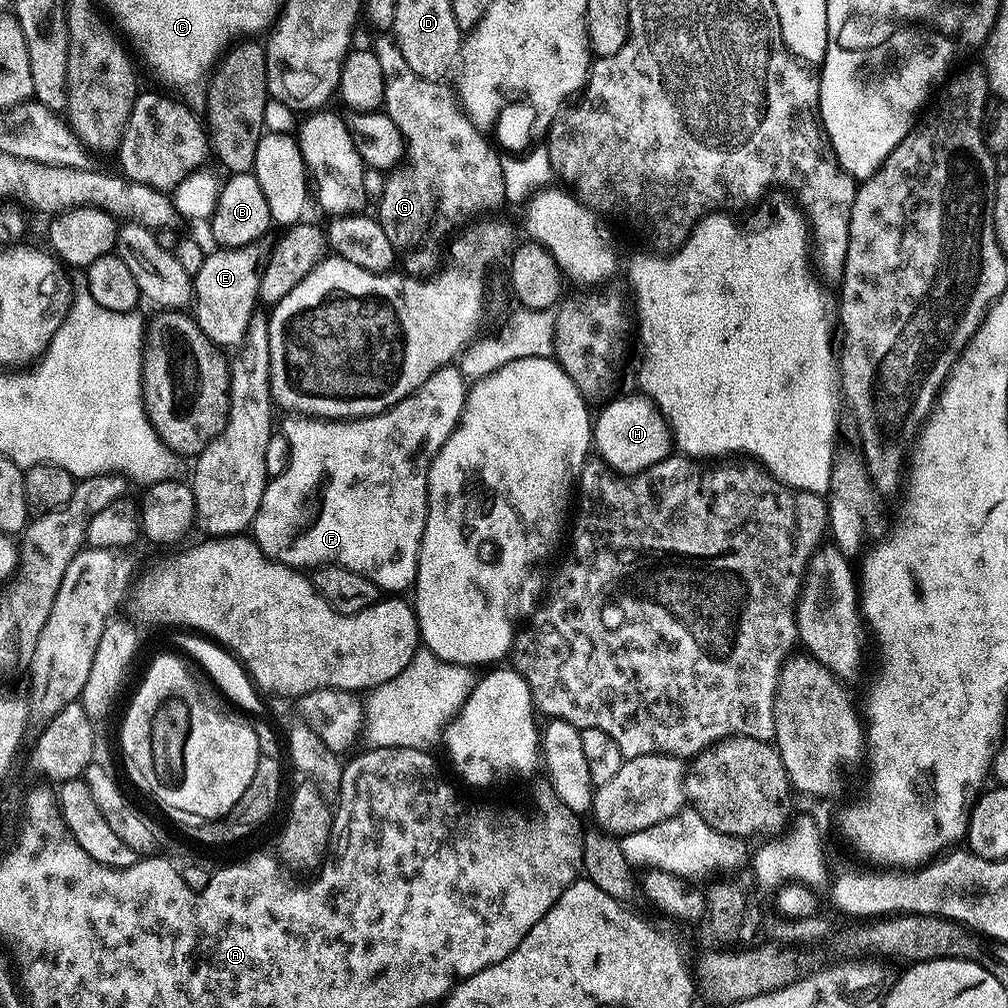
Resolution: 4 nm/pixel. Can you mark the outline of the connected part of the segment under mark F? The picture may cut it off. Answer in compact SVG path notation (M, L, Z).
M456 366L434 370L434 374L430 374L430 378L426 378L426 382L422 382L422 386L418 386L418 390L414 390L406 398L402 398L402 402L398 402L393 408L387 408L386 411L379 412L376 416L362 416L349 421L326 420L302 415L288 418L292 420L286 421L282 428L282 434L288 440L288 465L282 474L269 479L268 485L264 487L260 509L256 512L250 525L251 535L261 550L271 560L277 560L279 564L289 564L291 568L315 570L321 566L335 566L354 570L358 574L370 578L370 582L374 582L377 588L388 594L403 593L400 592L403 588L411 589L416 583L418 554L428 513L428 471L438 450L442 450L446 438L450 438L450 434L456 429L460 415L464 413L464 400L468 396L469 385L464 384L465 373L461 372L456 369Z

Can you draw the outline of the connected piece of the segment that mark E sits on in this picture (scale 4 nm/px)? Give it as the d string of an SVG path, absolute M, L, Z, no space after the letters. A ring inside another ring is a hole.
M263 243L245 248L220 248L209 251L202 266L194 273L194 319L212 343L224 350L235 349L244 341L244 331L260 300L260 274L266 259Z

